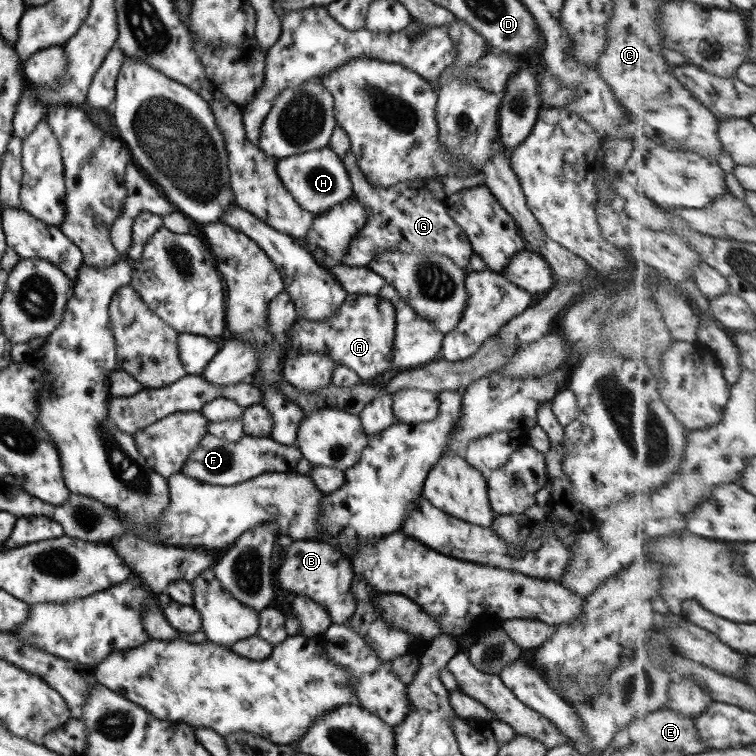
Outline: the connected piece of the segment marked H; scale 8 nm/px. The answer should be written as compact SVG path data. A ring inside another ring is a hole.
M328 147L278 159L276 172L300 207L315 215L354 197L353 184L343 160Z

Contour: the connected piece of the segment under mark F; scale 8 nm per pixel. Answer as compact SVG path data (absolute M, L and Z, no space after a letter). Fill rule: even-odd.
M206 434L184 462L181 472L206 484L232 487L264 473L294 472L302 457L296 445L280 444L271 436L255 437L245 434L242 439L232 442Z

